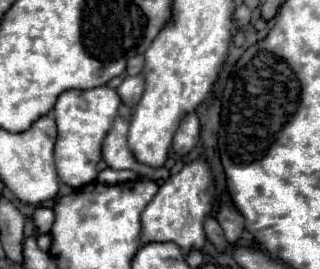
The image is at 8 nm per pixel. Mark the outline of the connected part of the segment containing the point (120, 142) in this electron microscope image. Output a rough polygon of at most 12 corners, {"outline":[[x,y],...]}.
{"outline":[[130,109],[118,117],[102,143],[110,169],[132,169],[154,181],[168,179],[168,169],[136,163],[126,143]]}

